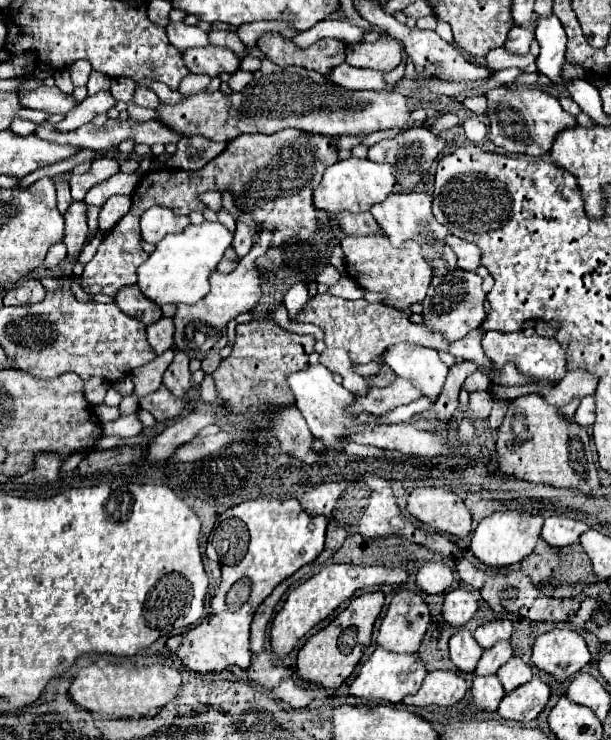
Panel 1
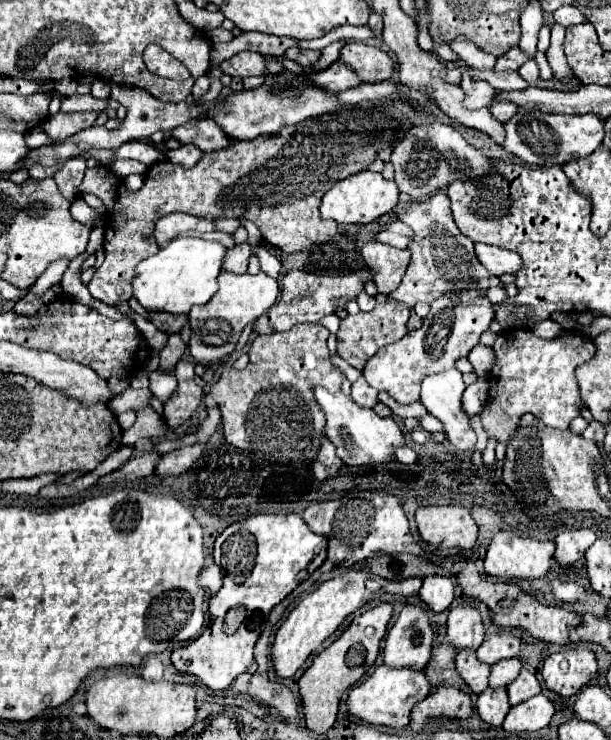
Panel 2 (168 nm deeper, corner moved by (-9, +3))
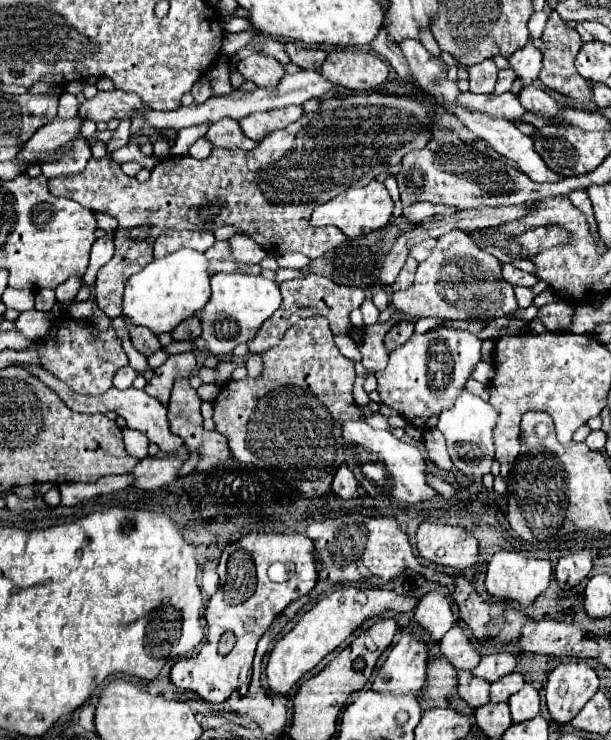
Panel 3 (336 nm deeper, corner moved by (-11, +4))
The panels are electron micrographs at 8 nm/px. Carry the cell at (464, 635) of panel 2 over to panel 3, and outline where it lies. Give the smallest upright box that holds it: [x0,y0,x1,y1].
[439,626,481,670]

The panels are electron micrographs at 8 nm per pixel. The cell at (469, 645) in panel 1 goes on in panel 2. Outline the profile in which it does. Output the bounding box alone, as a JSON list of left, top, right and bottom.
[455,651,491,695]

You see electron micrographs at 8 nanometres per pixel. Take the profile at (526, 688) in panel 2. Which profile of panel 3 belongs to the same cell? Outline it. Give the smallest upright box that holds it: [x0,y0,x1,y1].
[509,682,539,722]

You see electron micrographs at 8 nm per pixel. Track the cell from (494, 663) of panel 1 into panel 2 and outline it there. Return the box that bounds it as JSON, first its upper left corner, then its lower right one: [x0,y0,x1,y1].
[489,659,521,689]

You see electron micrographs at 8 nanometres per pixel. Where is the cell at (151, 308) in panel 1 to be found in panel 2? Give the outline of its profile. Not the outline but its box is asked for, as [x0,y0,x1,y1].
[149,313,189,335]

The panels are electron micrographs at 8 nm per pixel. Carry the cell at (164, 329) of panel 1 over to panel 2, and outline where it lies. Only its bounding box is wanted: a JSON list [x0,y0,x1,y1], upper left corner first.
[159,335,185,373]

